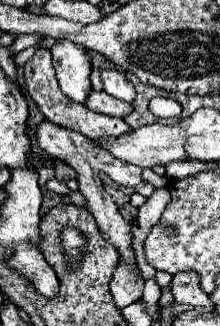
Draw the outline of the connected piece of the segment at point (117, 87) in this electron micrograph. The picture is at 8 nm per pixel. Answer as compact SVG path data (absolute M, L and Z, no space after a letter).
M101 70L101 80L103 80L103 88L109 96L115 96L123 102L133 102L135 100L135 88L133 88L131 82L127 82L123 72Z

